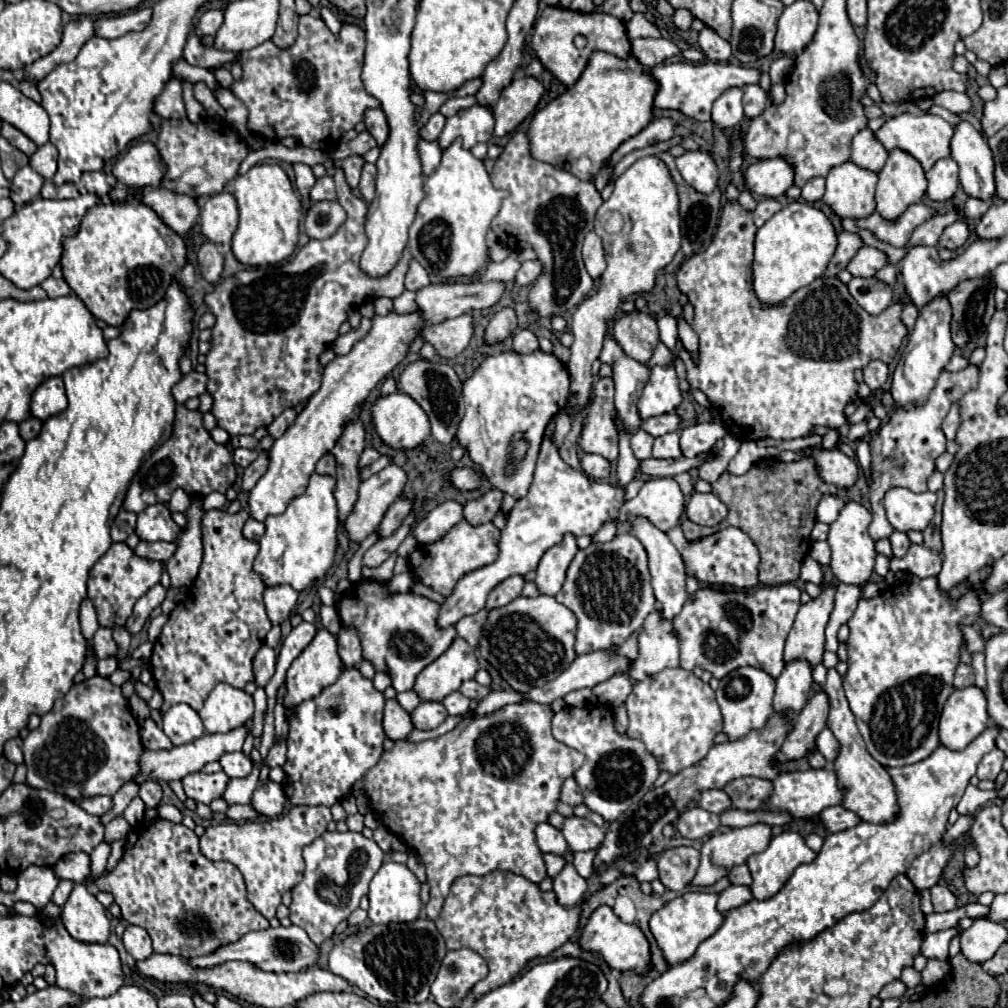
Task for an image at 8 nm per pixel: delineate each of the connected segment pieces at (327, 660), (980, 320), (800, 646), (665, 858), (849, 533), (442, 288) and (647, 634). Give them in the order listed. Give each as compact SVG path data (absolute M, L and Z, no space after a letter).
M318 629L316 637L312 639L312 643L292 661L292 665L286 671L286 695L284 695L284 709L288 715L294 713L294 709L306 701L306 699L314 699L322 693L324 687L332 685L342 673L342 665L340 665L340 657L338 657L338 645L336 639L326 631L326 629Z
M990 277L964 281L948 295L948 301L952 307L952 341L956 347L966 347L972 339L986 333L996 311L994 281Z
M830 585L822 587L818 599L808 601L800 607L796 621L788 633L784 647L784 661L806 661L810 667L816 667L822 661L824 653L824 625L834 607L836 589Z
M694 847L666 849L658 857L658 881L672 891L682 891L696 875L700 863L700 851Z
M846 503L846 507L840 511L838 519L830 525L828 533L828 543L832 549L832 571L838 581L848 583L848 585L858 585L864 587L868 583L872 571L874 571L874 559L876 559L876 549L874 549L874 539L868 533L868 525L872 523L872 513L862 507L860 503Z
M490 281L490 283L438 283L438 285L428 285L424 289L420 289L416 293L416 303L422 315L422 327L452 319L452 317L460 317L464 313L470 313L474 309L486 309L492 307L494 303L498 303L498 299L504 293L504 283L500 281Z
M656 609L646 621L638 637L640 655L636 663L626 671L626 675L634 681L642 681L654 673L660 673L666 667L678 667L680 665L680 651L678 641L670 633L672 623L664 621Z

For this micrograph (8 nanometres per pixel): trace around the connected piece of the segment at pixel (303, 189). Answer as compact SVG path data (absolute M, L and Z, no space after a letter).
M294 163L294 173L296 173L296 187L304 199L304 205L310 205L310 197L308 197L308 189L314 185L314 173L308 165L304 163Z

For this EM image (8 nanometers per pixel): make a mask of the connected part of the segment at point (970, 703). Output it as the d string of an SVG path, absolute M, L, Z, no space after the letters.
M978 687L958 689L944 703L938 739L950 751L966 749L988 727L986 695Z

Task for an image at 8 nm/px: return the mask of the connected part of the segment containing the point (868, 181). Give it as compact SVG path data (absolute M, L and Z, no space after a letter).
M852 161L830 169L822 201L840 219L864 219L874 213L874 189L878 175L860 169Z

